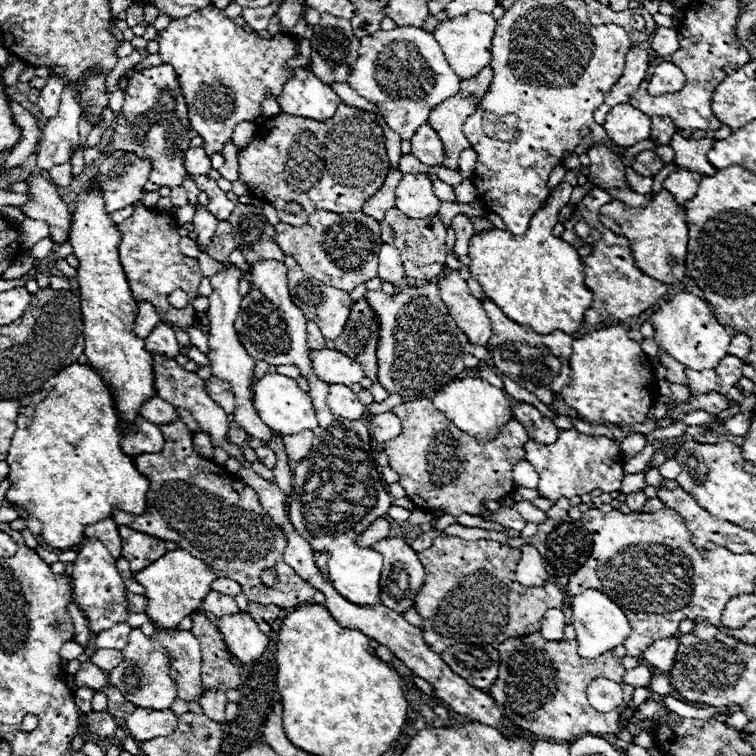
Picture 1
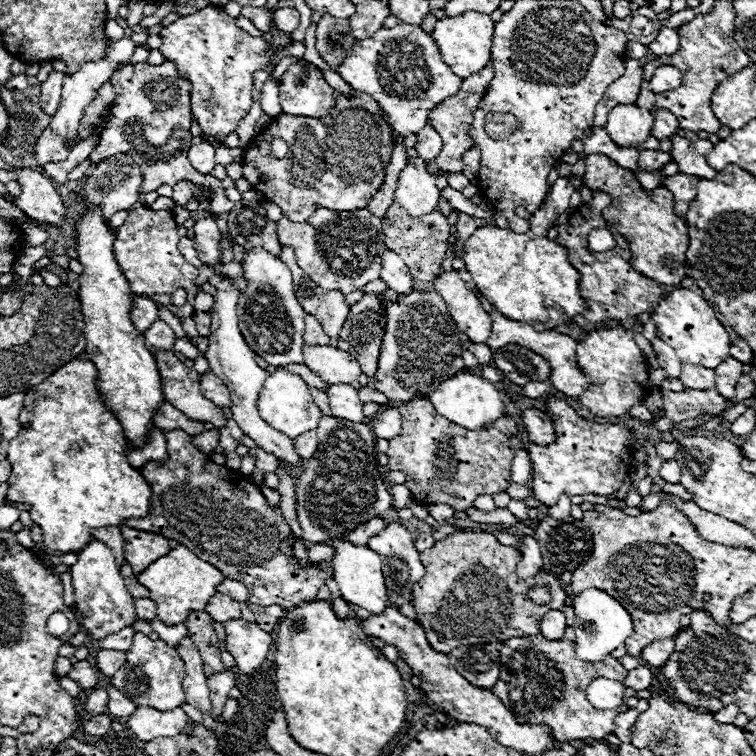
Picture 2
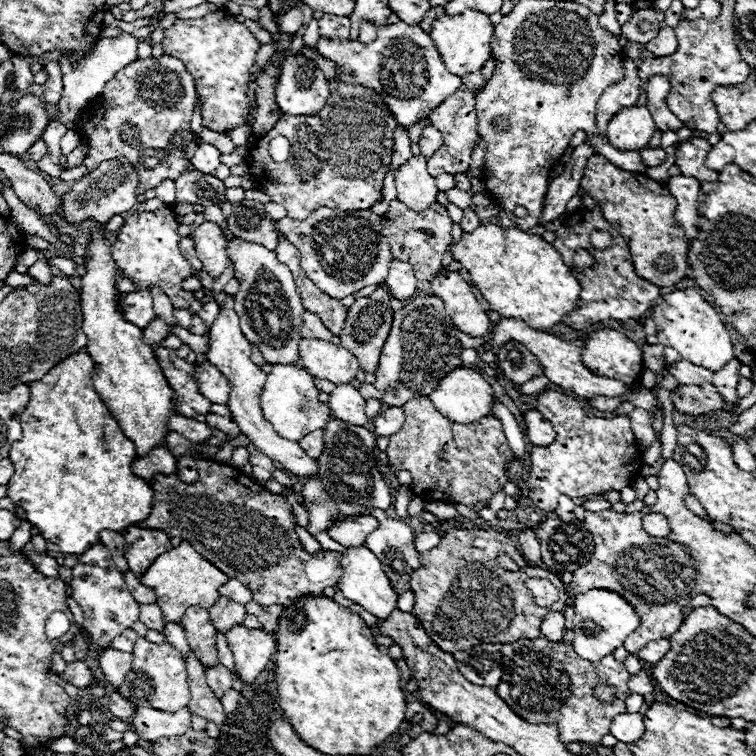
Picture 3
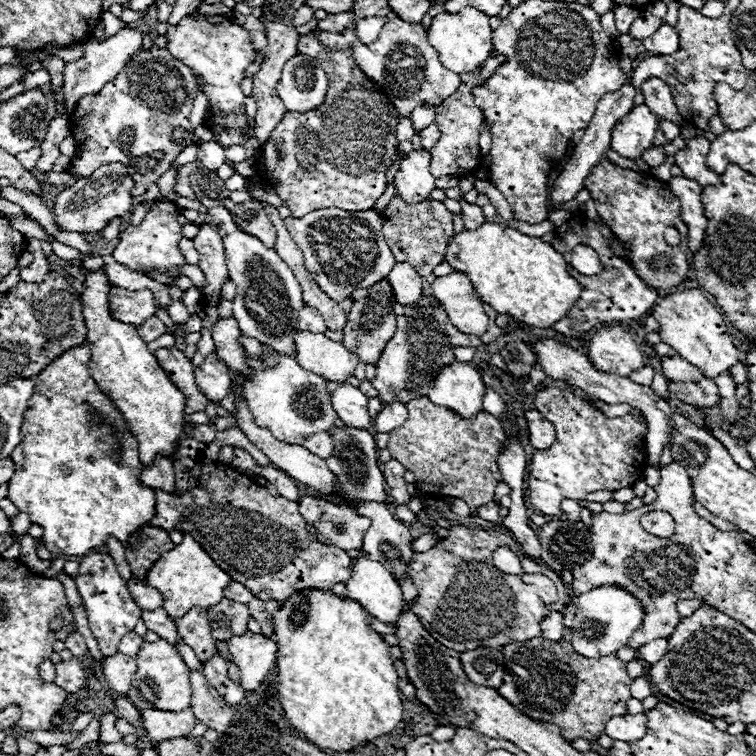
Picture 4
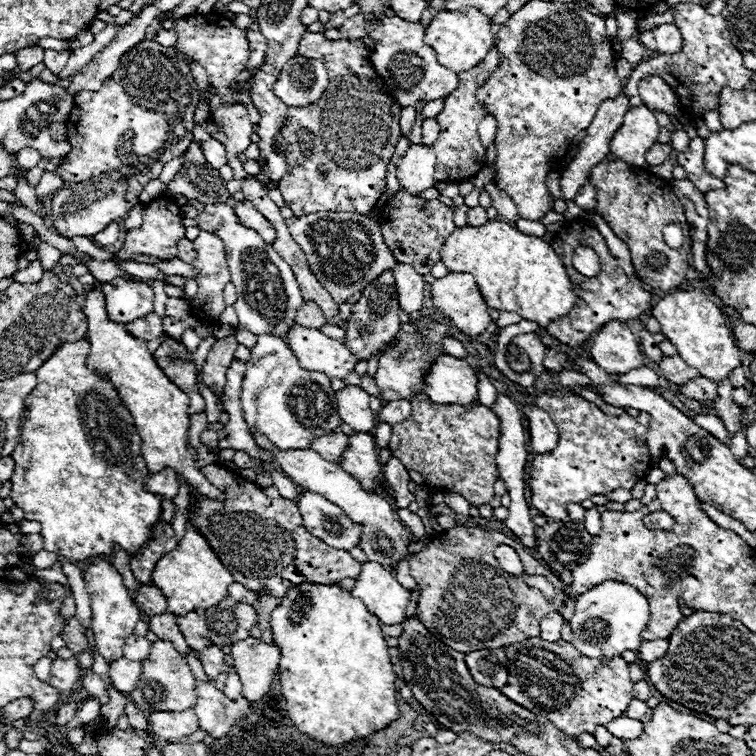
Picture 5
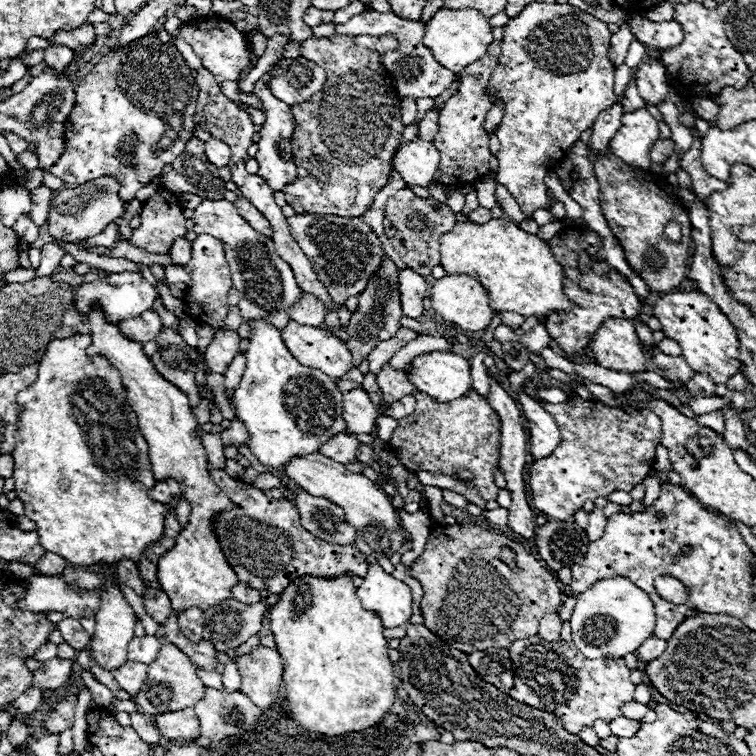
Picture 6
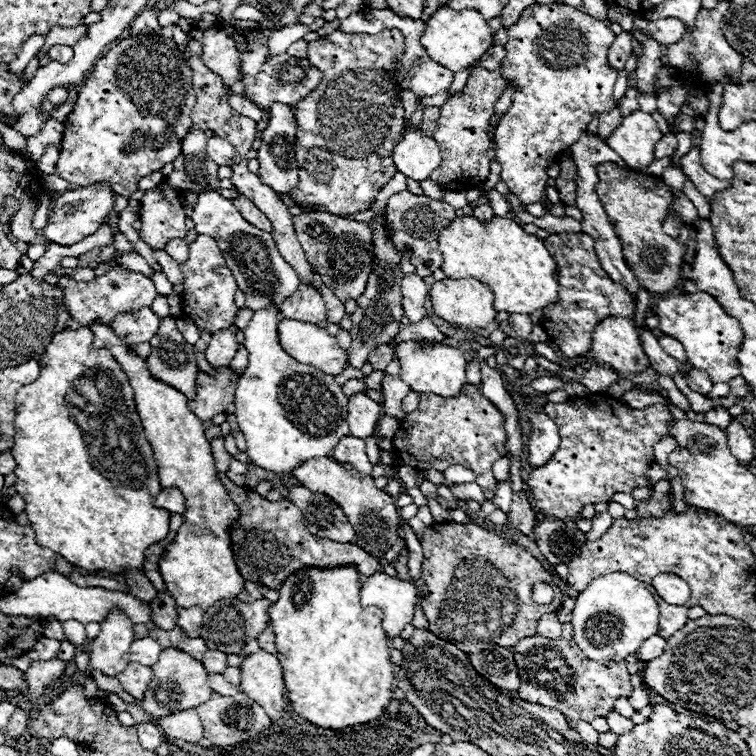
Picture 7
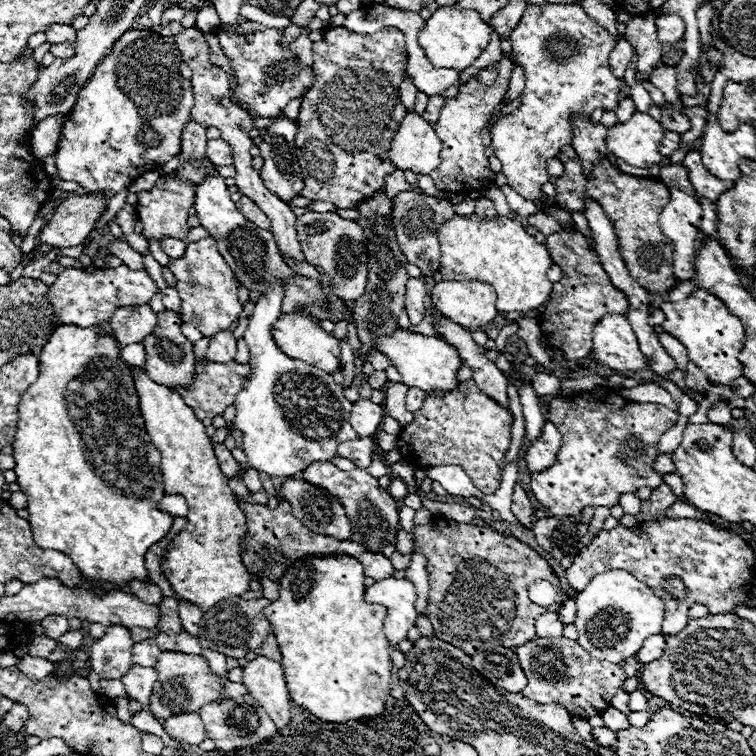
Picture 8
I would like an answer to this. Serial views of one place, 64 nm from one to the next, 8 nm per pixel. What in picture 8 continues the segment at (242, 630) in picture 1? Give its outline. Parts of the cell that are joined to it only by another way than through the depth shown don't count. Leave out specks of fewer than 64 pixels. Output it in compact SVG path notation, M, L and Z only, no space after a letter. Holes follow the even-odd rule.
M258 654L242 668L242 684L246 686L248 694L262 704L276 728L284 728L290 722L292 706L280 662Z

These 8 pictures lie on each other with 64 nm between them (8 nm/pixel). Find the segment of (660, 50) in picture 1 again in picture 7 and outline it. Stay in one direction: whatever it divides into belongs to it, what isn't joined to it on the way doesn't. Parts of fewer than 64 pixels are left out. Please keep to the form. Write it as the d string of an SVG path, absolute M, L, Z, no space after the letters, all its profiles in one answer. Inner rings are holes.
M634 18L632 32L644 32L652 40L658 40L662 46L670 46L682 40L684 24L678 18L664 18L664 20L644 20Z

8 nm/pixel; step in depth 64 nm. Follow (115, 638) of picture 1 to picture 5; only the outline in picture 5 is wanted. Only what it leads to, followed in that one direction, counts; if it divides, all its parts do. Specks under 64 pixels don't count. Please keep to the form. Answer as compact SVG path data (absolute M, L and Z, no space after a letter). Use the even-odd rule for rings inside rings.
M132 634L130 638L126 638L126 644L124 644L122 652L124 652L124 656L126 656L128 660L144 660L144 658L148 656L150 644L152 644L150 640Z

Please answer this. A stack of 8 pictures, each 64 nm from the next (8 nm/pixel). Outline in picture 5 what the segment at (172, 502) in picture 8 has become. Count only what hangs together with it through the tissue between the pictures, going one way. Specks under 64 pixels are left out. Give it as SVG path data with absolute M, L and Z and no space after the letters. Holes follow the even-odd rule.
M164 468L158 474L150 474L150 478L146 480L146 490L152 494L162 494L166 498L174 498L178 494L176 472L170 468Z

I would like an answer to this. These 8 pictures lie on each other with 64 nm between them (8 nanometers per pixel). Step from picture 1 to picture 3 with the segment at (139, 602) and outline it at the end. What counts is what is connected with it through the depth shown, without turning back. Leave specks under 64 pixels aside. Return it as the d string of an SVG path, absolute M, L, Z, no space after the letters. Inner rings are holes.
M140 604L140 618L150 630L158 630L158 632L162 632L162 626L166 624L156 604Z

